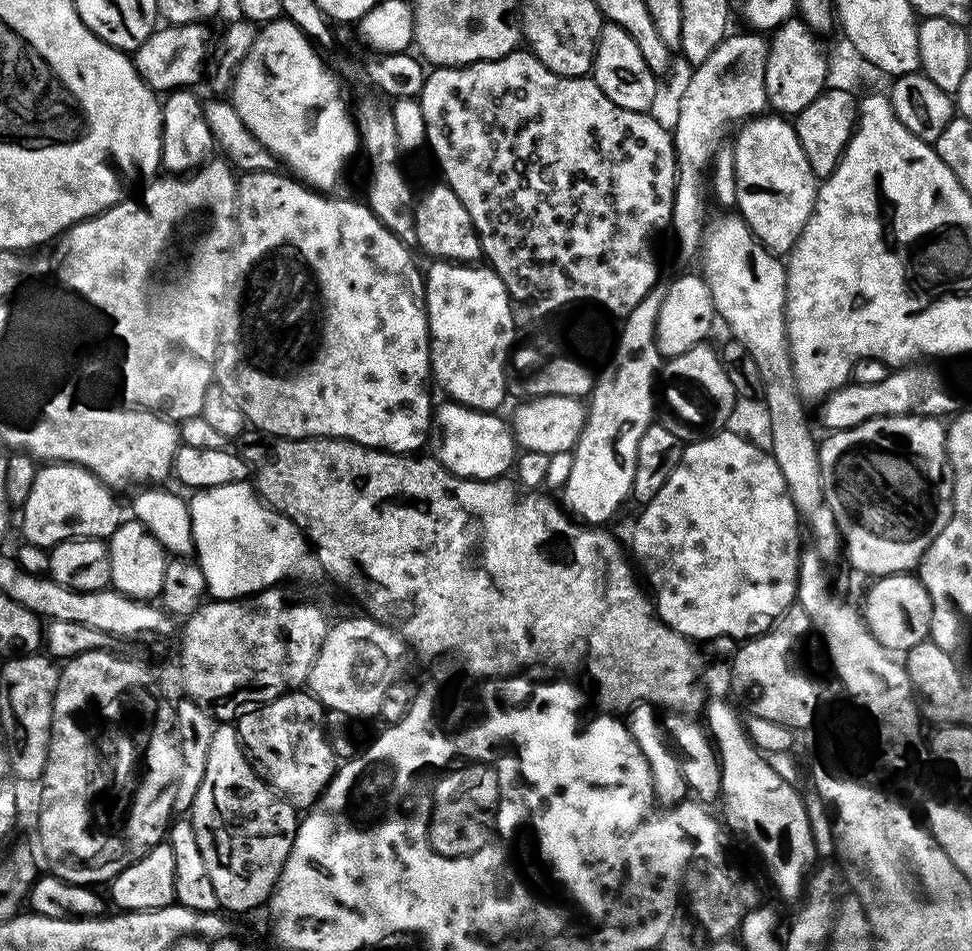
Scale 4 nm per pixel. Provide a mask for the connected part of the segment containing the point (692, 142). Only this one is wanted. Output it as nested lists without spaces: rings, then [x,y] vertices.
[[[745,30],[741,36],[725,35],[724,39],[698,65],[691,69],[692,77],[684,84],[680,92],[680,105],[676,108],[676,128],[672,132],[672,145],[676,148],[676,189],[672,203],[671,235],[676,235],[676,244],[686,255],[697,255],[702,244],[706,211],[704,212],[704,196],[706,200],[706,169],[711,165],[712,153],[722,142],[724,131],[731,124],[739,125],[749,118],[755,118],[769,107],[766,94],[764,71],[768,57],[769,41],[763,35],[752,30]]]

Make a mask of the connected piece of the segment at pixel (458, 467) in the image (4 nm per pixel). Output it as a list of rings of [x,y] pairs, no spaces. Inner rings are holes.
[[[445,401],[433,413],[426,444],[429,452],[445,469],[464,479],[492,480],[503,477],[512,464],[512,448],[516,443],[511,425],[499,413],[480,412],[455,401]]]

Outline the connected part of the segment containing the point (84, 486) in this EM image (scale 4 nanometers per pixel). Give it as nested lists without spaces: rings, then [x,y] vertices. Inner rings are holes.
[[[52,462],[41,467],[31,480],[31,487],[22,503],[24,521],[20,528],[24,531],[23,539],[48,550],[73,538],[107,537],[113,527],[112,515],[116,512],[111,494],[87,468],[63,462]]]

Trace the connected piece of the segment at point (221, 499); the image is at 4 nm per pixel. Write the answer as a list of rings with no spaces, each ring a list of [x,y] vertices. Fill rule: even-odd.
[[[239,481],[238,483],[228,483],[223,488],[210,488],[203,493],[204,500],[207,503],[206,508],[202,509],[200,516],[198,514],[192,516],[192,543],[194,545],[194,556],[198,561],[201,569],[204,573],[204,583],[209,589],[216,588],[220,584],[220,572],[233,584],[236,588],[241,588],[241,593],[244,594],[255,594],[265,588],[271,588],[273,586],[279,585],[280,581],[286,578],[304,578],[306,580],[316,577],[321,573],[325,573],[325,566],[321,562],[315,547],[311,544],[311,541],[308,539],[305,531],[301,528],[301,525],[296,521],[296,523],[290,520],[288,517],[284,516],[283,511],[277,510],[275,507],[269,506],[267,503],[262,504],[258,499],[251,496],[247,492],[247,481]]]

